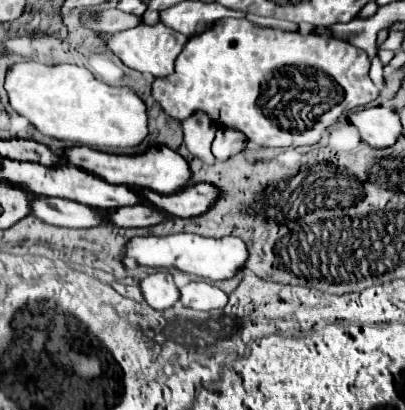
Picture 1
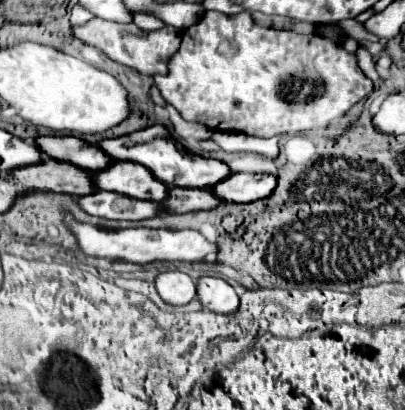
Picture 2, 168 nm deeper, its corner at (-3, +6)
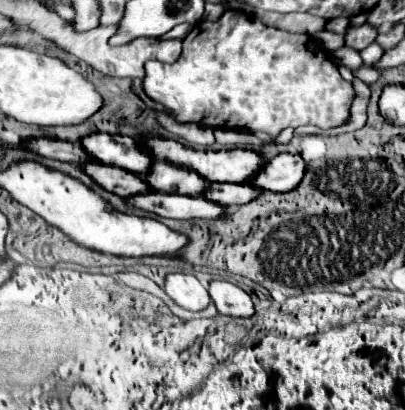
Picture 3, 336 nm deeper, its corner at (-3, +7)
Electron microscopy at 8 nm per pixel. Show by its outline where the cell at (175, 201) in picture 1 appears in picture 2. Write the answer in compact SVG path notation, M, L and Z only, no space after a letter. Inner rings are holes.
M230 174L210 190L222 202L254 202L266 198L274 186L276 176L270 174Z

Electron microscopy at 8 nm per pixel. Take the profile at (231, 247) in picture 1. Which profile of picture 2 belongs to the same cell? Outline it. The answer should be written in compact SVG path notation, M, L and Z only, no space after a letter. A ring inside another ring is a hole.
M70 216L66 218L66 224L78 238L80 248L88 256L100 256L110 260L126 260L136 264L148 264L156 260L166 262L204 262L206 256L216 254L218 246L216 242L208 242L200 232L196 230L150 230L150 228L128 228L128 230L100 230L90 224L78 224Z

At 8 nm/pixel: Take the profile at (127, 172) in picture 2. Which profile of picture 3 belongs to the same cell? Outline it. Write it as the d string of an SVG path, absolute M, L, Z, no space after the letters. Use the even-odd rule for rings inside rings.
M156 161L146 181L152 185L154 191L180 193L180 195L192 195L192 197L202 195L210 187L210 181L204 179L200 173L186 167L170 165L166 161Z

